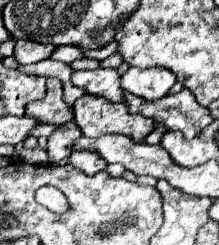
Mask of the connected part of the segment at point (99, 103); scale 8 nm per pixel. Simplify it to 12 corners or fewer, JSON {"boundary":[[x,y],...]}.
{"boundary":[[86,94],[74,122],[88,138],[110,132],[142,142],[156,126],[124,102]]}

